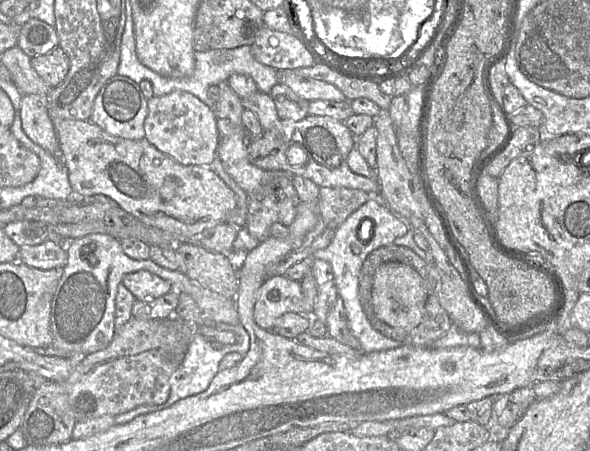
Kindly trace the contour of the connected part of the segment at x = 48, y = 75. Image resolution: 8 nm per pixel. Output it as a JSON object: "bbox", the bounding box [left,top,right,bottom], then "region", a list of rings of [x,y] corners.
{"bbox":[31,46,69,87],"region":[[[57,46],[48,53],[31,58],[35,72],[50,87],[59,86],[69,71],[69,58],[65,51]]]}

